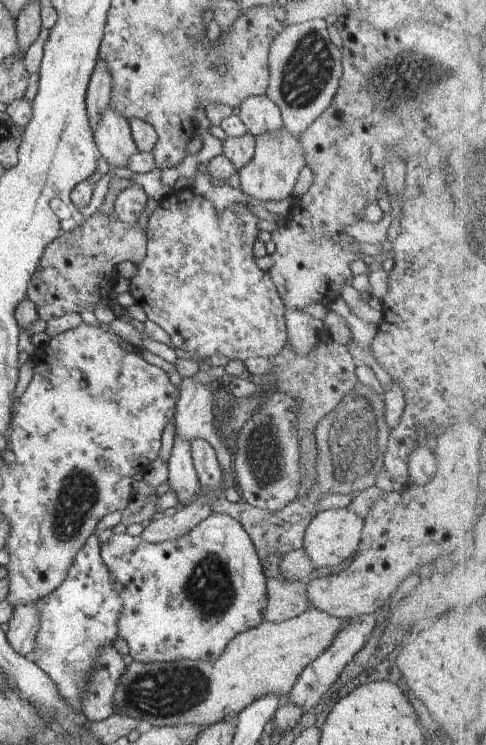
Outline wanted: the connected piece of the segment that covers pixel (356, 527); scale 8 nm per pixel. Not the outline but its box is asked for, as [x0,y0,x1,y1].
[303,507,365,568]

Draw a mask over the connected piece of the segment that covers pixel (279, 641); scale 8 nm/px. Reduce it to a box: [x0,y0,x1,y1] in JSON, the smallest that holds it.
[113,606,348,727]

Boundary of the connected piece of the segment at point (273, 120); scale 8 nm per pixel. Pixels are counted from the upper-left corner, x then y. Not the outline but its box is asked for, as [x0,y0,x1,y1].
[239,95,284,136]

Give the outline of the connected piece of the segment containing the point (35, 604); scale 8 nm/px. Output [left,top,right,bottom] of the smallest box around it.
[6,600,41,660]

